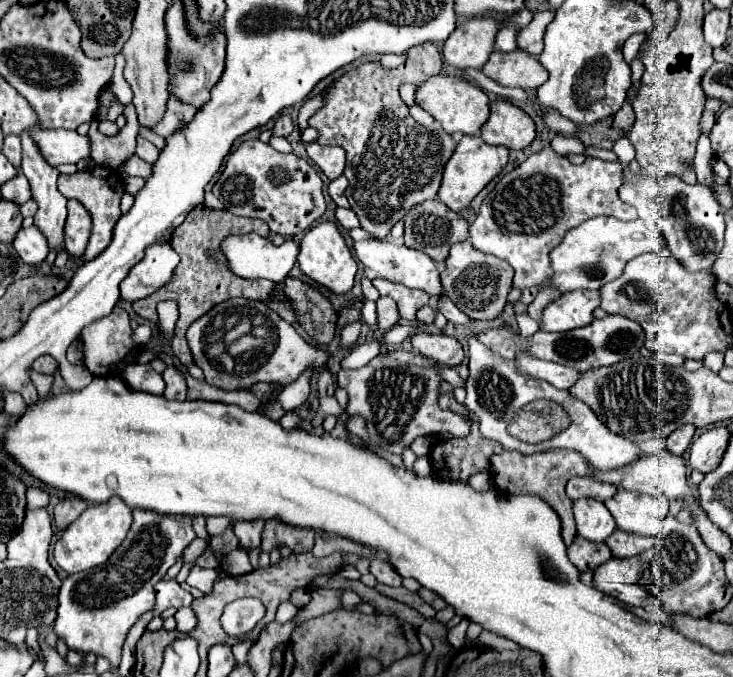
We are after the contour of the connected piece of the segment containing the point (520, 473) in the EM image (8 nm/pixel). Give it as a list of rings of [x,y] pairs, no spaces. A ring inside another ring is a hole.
[[[550,450],[544,454],[524,456],[520,452],[500,452],[490,458],[492,464],[492,478],[498,490],[504,494],[536,494],[544,498],[560,516],[562,520],[562,538],[564,544],[570,546],[576,536],[576,526],[573,515],[572,500],[566,494],[566,483],[574,476],[596,476],[596,470],[588,470],[588,464],[580,454],[568,452],[568,450]]]

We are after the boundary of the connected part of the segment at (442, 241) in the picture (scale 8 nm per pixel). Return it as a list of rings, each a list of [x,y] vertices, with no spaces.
[[[438,198],[432,202],[422,202],[420,206],[412,208],[404,218],[404,226],[406,226],[404,232],[406,246],[426,252],[434,262],[444,262],[448,258],[452,244],[468,240],[468,222],[458,212],[452,212]]]

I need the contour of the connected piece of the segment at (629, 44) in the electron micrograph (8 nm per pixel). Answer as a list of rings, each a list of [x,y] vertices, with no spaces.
[[[632,34],[632,36],[626,40],[626,44],[624,44],[624,48],[622,48],[626,62],[632,62],[632,60],[636,58],[636,54],[638,54],[638,50],[640,50],[640,44],[642,44],[644,40],[646,40],[646,34]]]

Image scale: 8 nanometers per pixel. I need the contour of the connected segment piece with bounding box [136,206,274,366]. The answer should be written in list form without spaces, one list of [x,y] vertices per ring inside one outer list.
[[[198,206],[196,210],[192,210],[186,220],[174,230],[172,234],[172,248],[180,254],[180,264],[176,266],[172,278],[168,284],[164,284],[160,288],[160,292],[144,298],[144,306],[136,308],[136,314],[144,316],[150,322],[158,322],[158,314],[156,314],[156,304],[160,300],[174,300],[178,304],[180,310],[180,318],[176,322],[174,336],[170,343],[173,355],[179,360],[182,366],[192,364],[192,354],[188,350],[187,340],[185,338],[188,326],[198,320],[200,316],[204,316],[212,306],[216,306],[218,302],[224,302],[232,296],[242,296],[242,298],[254,298],[254,300],[262,300],[266,302],[274,290],[274,282],[270,280],[246,280],[236,276],[230,266],[226,256],[218,256],[220,244],[226,236],[238,236],[238,234],[248,234],[248,232],[256,232],[256,234],[268,234],[268,226],[262,220],[254,220],[254,218],[242,218],[242,216],[234,216],[228,210],[210,210],[206,206]]]

